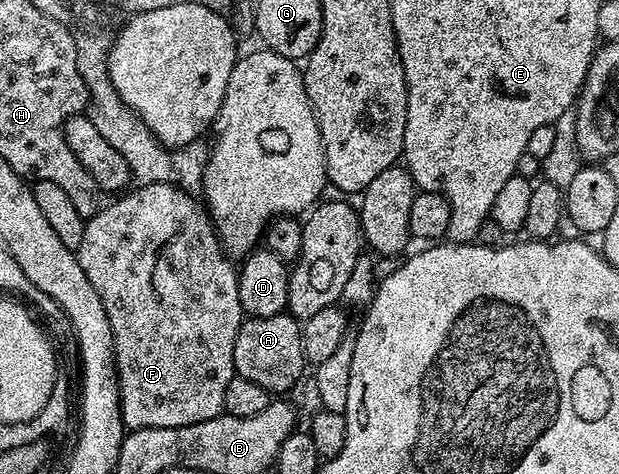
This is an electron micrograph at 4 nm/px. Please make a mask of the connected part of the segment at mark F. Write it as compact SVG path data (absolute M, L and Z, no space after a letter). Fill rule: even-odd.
M142 184L134 187L118 195L114 199L117 200L114 204L109 204L106 208L105 205L98 207L96 214L86 219L83 242L75 253L79 266L83 266L83 274L87 274L87 282L95 286L95 294L99 294L99 302L103 302L103 310L107 310L107 322L111 324L113 335L113 357L117 363L121 421L129 430L155 426L191 426L195 422L207 422L225 412L223 394L227 394L227 382L231 382L231 378L235 375L233 371L235 334L239 334L243 319L237 285L238 269L234 261L225 255L225 249L217 238L208 211L198 201L197 205L193 199L190 193L175 187L174 184Z

